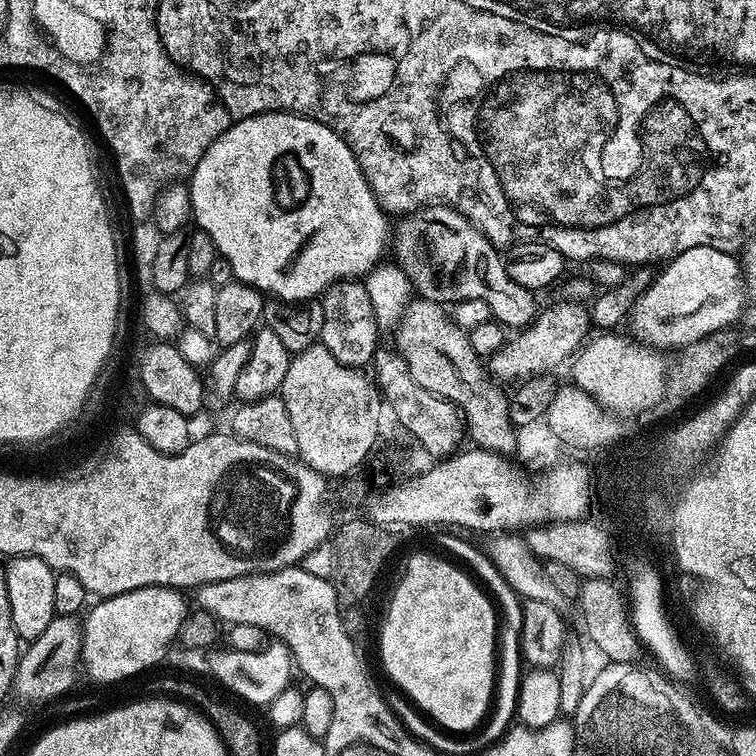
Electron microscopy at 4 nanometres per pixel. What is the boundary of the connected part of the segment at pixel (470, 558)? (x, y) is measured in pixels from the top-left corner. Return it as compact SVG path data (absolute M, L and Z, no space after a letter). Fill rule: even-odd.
M449 532L442 534L438 538L439 544L450 553L455 559L462 561L474 574L477 579L487 588L487 591L494 597L498 607L498 671L497 682L494 686L494 707L485 723L485 730L476 742L482 748L496 743L508 730L516 713L517 695L520 693L520 677L522 675L522 657L520 655L520 636L522 630L522 608L521 597L506 582L504 576L500 574L498 568L491 561L488 554L483 550L478 550L464 539L461 535ZM456 535L456 536L454 536ZM458 557L458 558L457 558ZM512 719L512 721L510 721Z

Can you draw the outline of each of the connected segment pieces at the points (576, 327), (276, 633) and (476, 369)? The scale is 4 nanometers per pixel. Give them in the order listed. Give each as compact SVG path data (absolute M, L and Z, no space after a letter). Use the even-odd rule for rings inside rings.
M559 302L553 308L539 313L527 328L517 331L516 336L504 342L490 359L486 368L497 381L523 382L533 376L555 373L555 368L565 360L571 361L580 351L590 332L590 312L583 303ZM588 332L588 333L587 333ZM585 335L585 336L584 336ZM500 379L500 380L499 380Z
M293 566L291 568L283 568L277 572L262 572L257 576L243 576L242 578L232 578L230 580L223 580L222 582L210 582L209 584L203 584L201 588L195 589L194 596L196 596L195 607L199 609L199 611L208 612L209 615L213 616L213 618L221 625L231 626L240 623L249 623L250 626L260 628L261 633L268 635L269 632L269 634L272 635L269 637L278 638L279 643L285 644L288 649L290 649L299 675L301 672L306 679L312 680L308 682L311 682L317 688L324 688L326 690L326 694L330 694L330 702L334 702L334 719L330 722L330 730L326 730L326 734L322 737L324 750L340 750L340 748L342 748L342 746L346 746L350 740L358 740L358 738L362 738L362 734L368 734L368 732L362 732L362 728L364 728L364 726L372 726L370 730L378 728L378 730L384 734L384 730L386 730L386 728L382 728L382 724L378 722L378 720L380 720L380 716L376 716L376 712L374 712L374 710L390 710L389 705L386 703L386 699L384 699L384 696L381 693L381 685L372 685L370 680L374 677L373 674L364 673L364 668L361 667L360 660L356 658L352 645L348 643L347 635L345 635L344 632L345 627L343 625L343 619L339 616L338 598L335 597L335 590L331 586L330 582L319 579L314 574L310 574L303 568L303 566Z
M416 298L396 325L394 335L394 347L406 366L410 366L414 382L460 409L467 439L472 439L477 449L511 457L516 451L517 429L512 426L508 414L509 397L495 388L497 385L486 373L481 357L471 348L469 333L452 323L449 313L441 305L433 300Z

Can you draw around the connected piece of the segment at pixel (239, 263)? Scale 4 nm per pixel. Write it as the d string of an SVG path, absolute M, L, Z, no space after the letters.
M263 112L257 116L237 119L211 144L206 154L202 154L187 189L195 227L207 239L208 236L212 239L213 246L220 251L217 252L219 259L230 262L233 277L280 302L312 302L323 297L329 288L341 281L355 281L357 278L367 277L368 273L383 261L380 259L384 256L384 247L390 244L389 213L381 208L375 194L370 190L356 161L354 149L330 126L294 112Z

